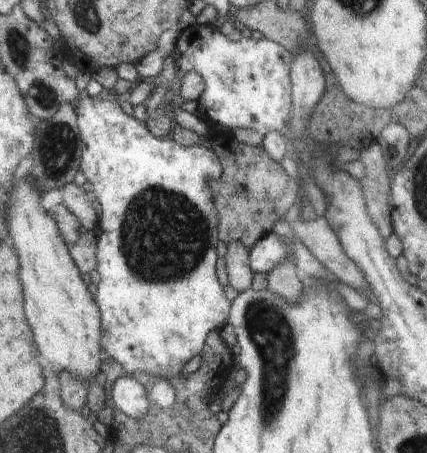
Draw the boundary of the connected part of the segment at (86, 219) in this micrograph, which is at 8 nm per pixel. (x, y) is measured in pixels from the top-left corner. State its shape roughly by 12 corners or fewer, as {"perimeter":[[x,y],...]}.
{"perimeter":[[70,182],[62,203],[83,231],[96,230],[98,215],[92,192]]}

